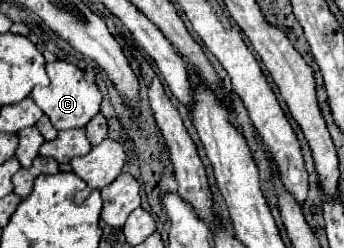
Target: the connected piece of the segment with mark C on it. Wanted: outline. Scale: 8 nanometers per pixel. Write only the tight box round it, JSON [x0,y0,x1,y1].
[31,61,101,131]

